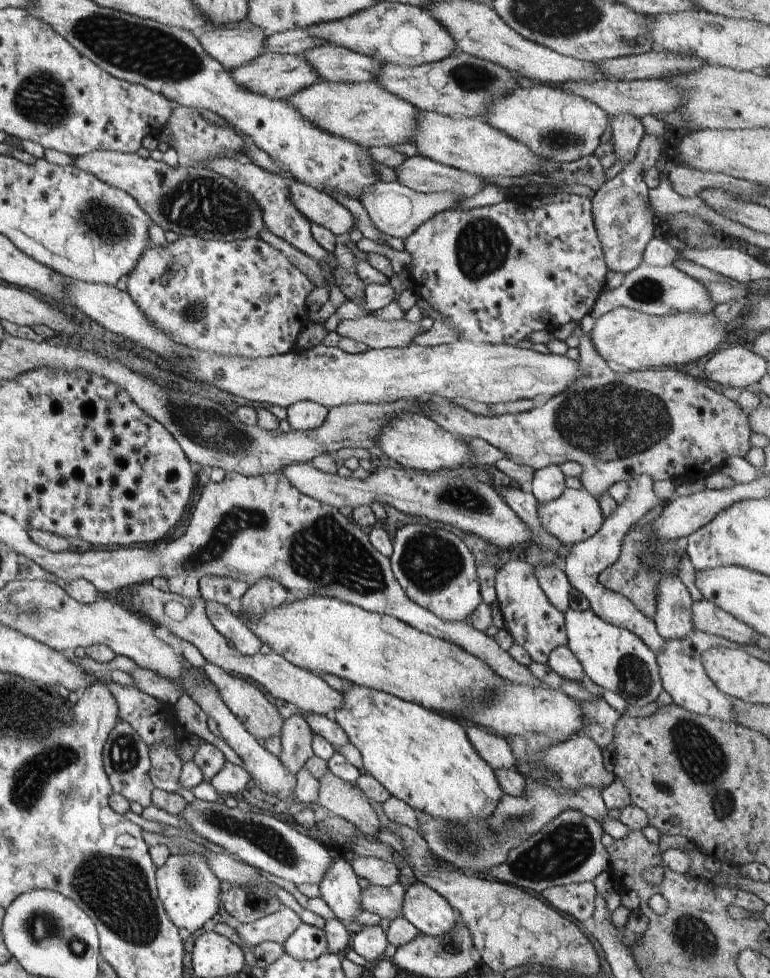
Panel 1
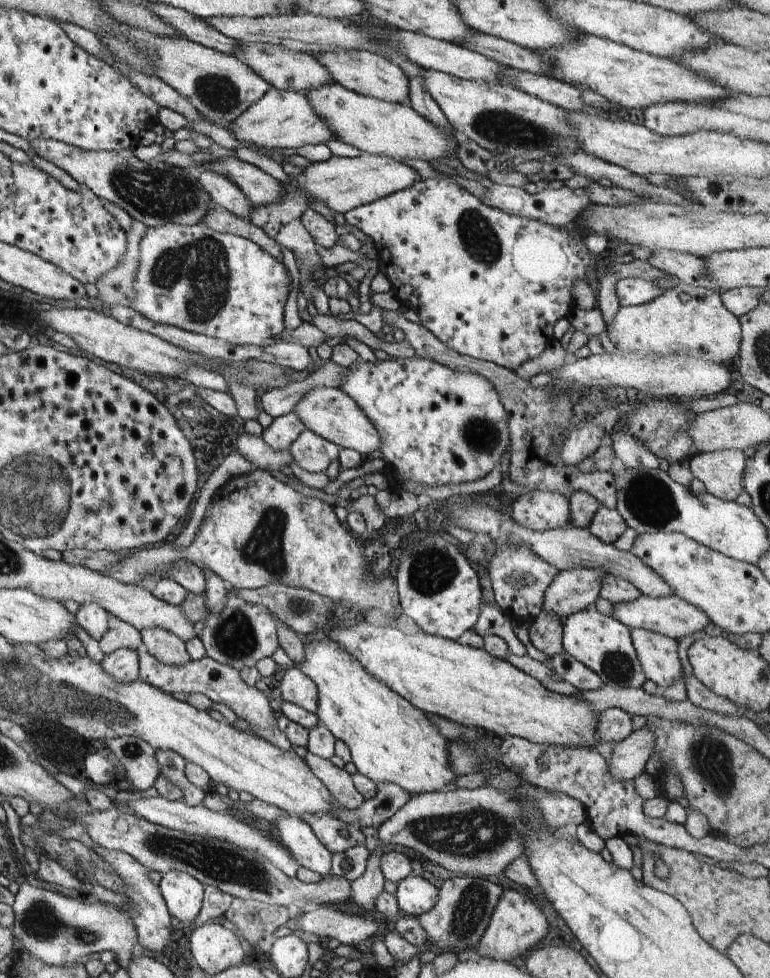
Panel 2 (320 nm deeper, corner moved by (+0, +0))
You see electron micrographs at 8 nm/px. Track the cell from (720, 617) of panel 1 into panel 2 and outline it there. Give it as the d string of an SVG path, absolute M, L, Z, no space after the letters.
M641 595L630 603L618 603L614 605L611 616L616 618L616 620L620 620L622 624L628 626L631 630L642 628L668 636L669 638L674 638L674 640L704 631L704 628L711 622L710 618L702 610L695 608L690 602L686 602L680 596L675 595L660 598Z

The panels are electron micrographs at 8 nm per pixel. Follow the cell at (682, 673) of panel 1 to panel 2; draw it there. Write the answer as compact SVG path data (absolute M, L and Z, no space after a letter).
M642 628L632 629L630 635L647 681L668 688L680 680L684 674L684 665L686 664L680 661L678 640Z

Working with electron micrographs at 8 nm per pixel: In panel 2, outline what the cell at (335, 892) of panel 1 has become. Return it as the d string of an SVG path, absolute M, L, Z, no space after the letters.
M286 814L275 820L274 826L278 829L280 842L299 866L326 877L332 875L333 854L328 851L312 832L312 828L298 816Z

